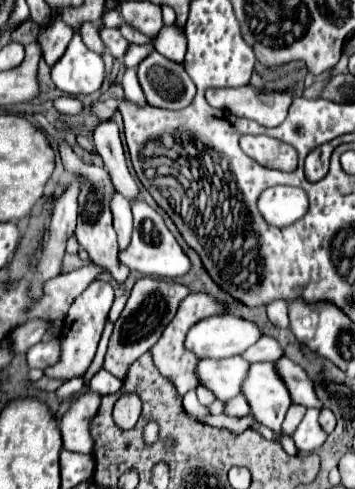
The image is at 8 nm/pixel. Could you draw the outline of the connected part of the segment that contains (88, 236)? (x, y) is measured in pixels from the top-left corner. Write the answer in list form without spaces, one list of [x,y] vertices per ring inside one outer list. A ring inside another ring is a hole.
[[[60,142],[60,156],[64,162],[64,168],[70,172],[80,172],[80,176],[86,176],[86,180],[80,186],[80,194],[78,194],[78,226],[76,232],[78,234],[78,244],[88,252],[90,259],[107,269],[112,277],[118,283],[124,283],[130,274],[128,267],[119,262],[119,247],[116,238],[116,232],[112,228],[112,212],[110,212],[110,200],[114,196],[114,186],[112,180],[108,176],[108,172],[100,166],[94,164],[84,164],[66,142]]]

